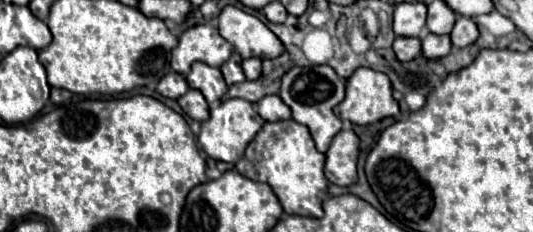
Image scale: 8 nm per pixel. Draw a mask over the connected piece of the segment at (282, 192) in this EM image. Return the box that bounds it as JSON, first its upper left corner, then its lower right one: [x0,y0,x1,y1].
[235,120,327,216]

